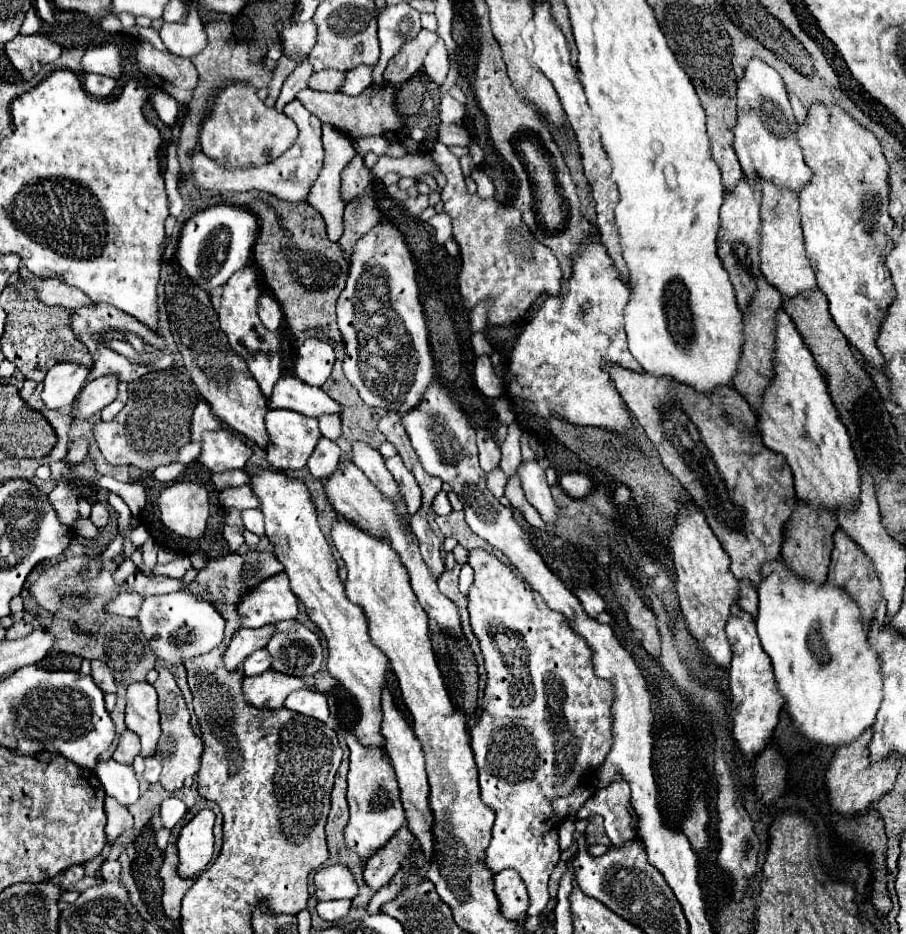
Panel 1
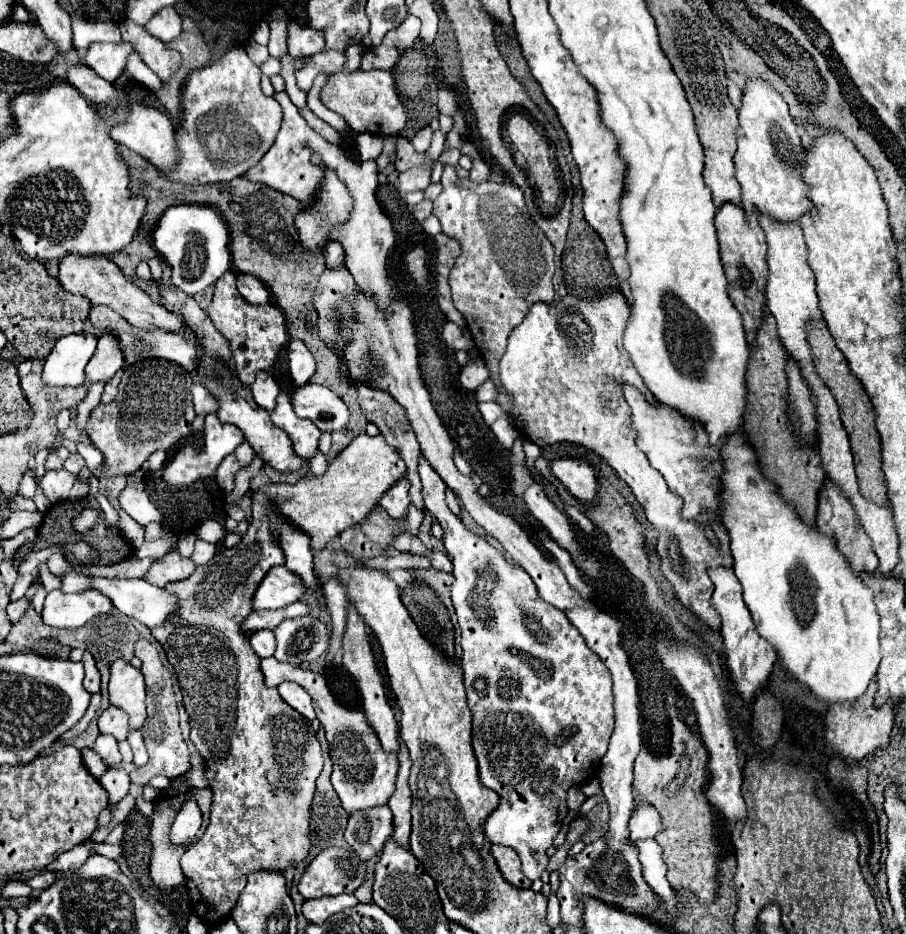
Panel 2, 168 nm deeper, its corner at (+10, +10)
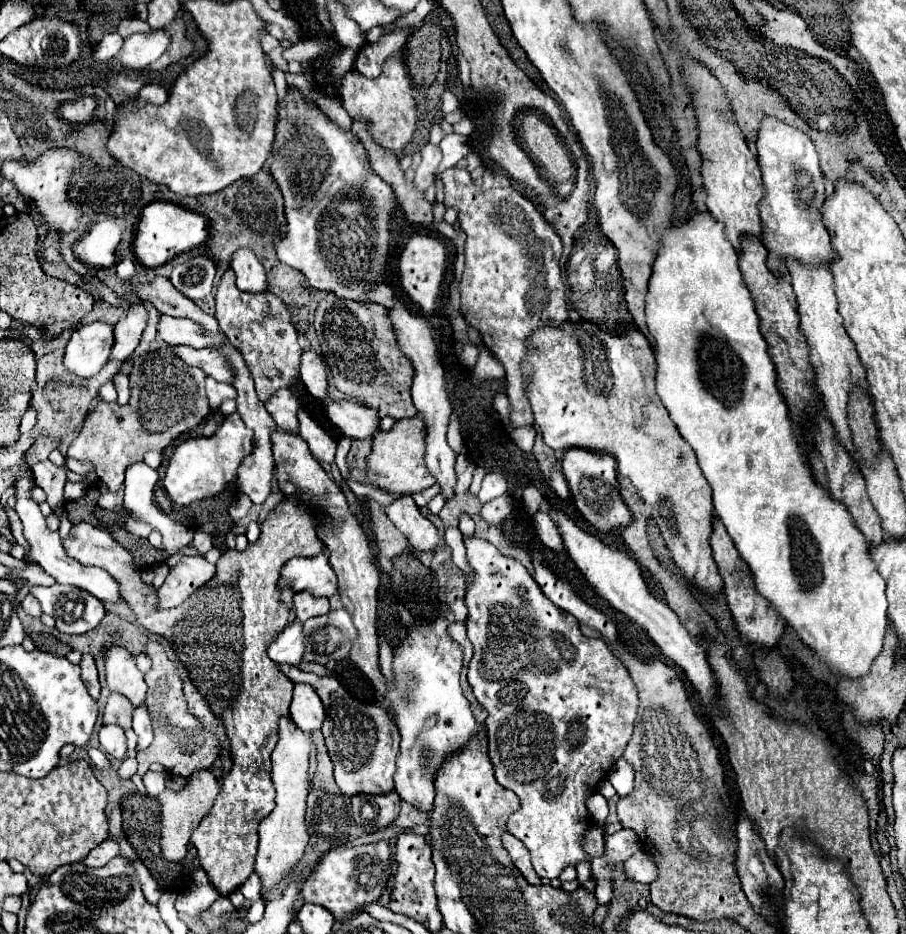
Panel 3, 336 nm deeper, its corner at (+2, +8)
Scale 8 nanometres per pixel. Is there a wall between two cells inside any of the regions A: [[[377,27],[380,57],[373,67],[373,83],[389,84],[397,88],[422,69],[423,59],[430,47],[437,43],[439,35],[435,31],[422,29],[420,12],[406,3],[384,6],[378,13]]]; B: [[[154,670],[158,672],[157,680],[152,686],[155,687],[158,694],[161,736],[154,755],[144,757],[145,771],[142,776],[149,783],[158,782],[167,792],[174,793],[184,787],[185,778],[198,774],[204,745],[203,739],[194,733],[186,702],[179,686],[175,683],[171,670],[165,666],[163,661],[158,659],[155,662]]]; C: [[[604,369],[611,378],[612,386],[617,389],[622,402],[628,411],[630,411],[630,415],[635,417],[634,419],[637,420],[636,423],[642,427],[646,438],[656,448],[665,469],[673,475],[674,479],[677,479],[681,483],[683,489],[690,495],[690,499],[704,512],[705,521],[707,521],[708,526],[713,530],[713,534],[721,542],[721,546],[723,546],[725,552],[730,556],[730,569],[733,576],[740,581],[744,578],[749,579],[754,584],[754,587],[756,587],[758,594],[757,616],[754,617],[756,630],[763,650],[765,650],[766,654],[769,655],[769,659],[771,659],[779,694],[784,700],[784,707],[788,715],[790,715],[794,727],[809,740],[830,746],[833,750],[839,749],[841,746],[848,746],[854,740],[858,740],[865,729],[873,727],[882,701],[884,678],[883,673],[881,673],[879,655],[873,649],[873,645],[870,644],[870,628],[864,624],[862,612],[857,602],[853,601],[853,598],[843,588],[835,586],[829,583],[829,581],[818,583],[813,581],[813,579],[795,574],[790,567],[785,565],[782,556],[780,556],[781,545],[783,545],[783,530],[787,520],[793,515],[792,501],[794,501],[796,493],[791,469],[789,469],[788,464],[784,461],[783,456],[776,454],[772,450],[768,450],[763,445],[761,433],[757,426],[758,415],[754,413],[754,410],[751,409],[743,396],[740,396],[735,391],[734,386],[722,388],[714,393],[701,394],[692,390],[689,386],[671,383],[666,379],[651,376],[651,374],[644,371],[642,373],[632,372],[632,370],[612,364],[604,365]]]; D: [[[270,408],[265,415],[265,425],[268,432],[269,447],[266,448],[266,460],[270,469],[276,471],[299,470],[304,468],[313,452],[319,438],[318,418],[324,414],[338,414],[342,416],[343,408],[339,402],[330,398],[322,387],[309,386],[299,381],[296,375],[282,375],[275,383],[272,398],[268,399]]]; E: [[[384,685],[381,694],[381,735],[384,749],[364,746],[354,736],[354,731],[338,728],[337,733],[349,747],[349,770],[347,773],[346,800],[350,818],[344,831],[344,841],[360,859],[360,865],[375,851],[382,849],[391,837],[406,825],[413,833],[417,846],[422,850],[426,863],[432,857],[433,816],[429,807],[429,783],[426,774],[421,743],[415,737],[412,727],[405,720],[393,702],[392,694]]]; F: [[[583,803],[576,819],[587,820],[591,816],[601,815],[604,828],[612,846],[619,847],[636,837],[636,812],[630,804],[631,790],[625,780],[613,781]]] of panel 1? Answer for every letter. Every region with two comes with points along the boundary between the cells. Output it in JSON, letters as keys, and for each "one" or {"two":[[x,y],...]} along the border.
{"A":{"two":[[421,28],[411,39],[406,40],[388,60],[381,76],[384,82]]},"B":{"two":[[154,754],[161,764],[158,781]]},"C":{"two":[[779,555],[767,560],[760,567],[760,580],[756,586]]},"D":{"two":[[270,409],[292,409],[304,416],[317,419]]},"E":{"two":[[384,749],[383,752],[388,757],[396,778],[406,824]]},"F":"one"}

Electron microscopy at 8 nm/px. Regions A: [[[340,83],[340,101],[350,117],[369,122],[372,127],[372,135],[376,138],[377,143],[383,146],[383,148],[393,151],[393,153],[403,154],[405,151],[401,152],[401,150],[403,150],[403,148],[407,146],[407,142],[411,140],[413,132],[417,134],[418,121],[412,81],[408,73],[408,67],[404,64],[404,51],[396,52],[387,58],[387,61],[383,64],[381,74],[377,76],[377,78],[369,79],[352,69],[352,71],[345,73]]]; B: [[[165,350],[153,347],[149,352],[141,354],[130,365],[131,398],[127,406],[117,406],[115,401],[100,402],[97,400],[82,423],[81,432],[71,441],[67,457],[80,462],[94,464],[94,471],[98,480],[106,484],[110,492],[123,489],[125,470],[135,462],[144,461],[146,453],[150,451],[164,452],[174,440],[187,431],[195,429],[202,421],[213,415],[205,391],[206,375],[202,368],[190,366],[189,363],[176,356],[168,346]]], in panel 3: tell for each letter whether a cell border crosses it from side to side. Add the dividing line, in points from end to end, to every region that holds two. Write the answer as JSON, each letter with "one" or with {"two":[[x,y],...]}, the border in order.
{"A":"one","B":"one"}

